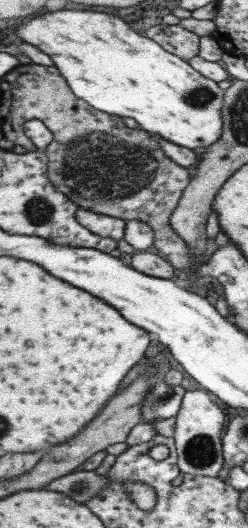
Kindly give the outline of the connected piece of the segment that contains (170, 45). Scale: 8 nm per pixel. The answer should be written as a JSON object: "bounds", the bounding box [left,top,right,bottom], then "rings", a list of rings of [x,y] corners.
{"bounds":[143,23,198,61],"rings":[[[159,23],[143,32],[157,44],[162,45],[170,53],[176,54],[185,61],[198,55],[198,36],[178,24],[167,25]]]}

